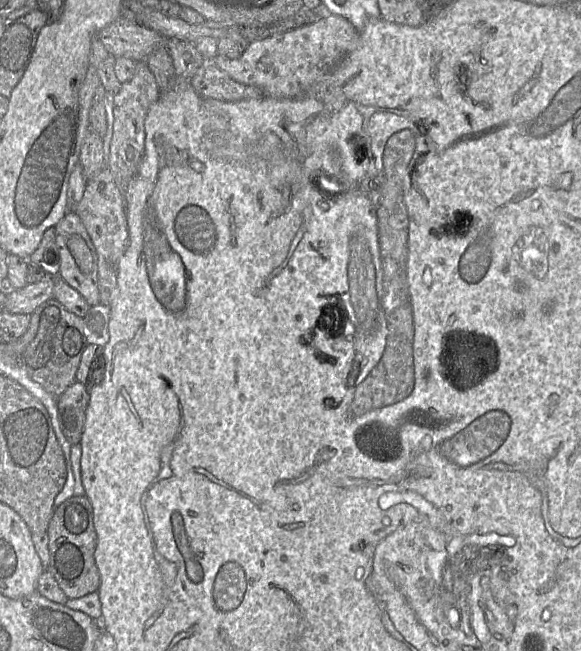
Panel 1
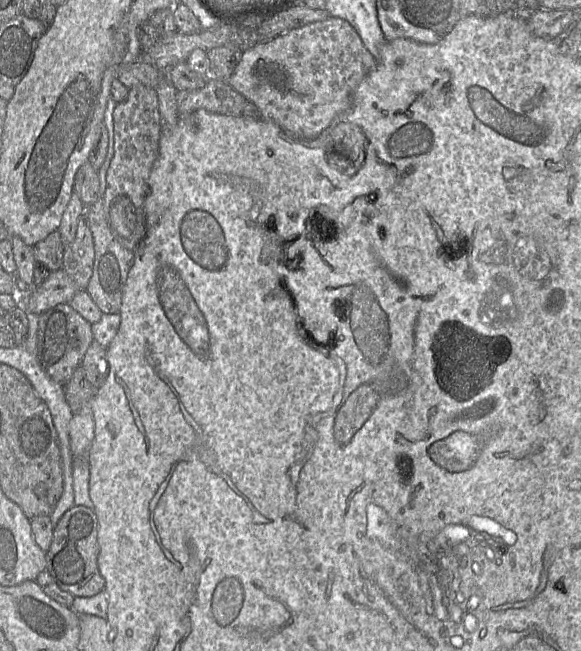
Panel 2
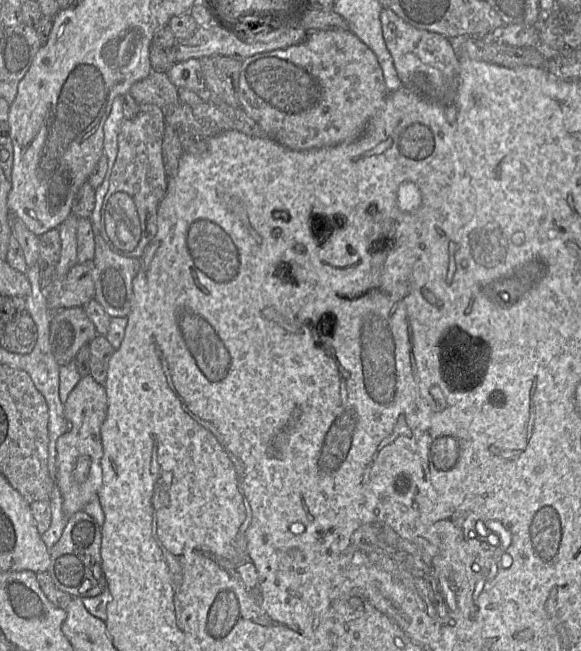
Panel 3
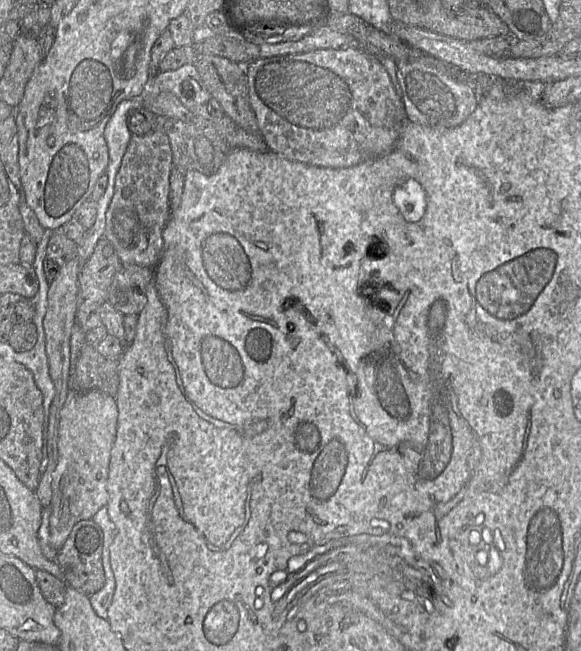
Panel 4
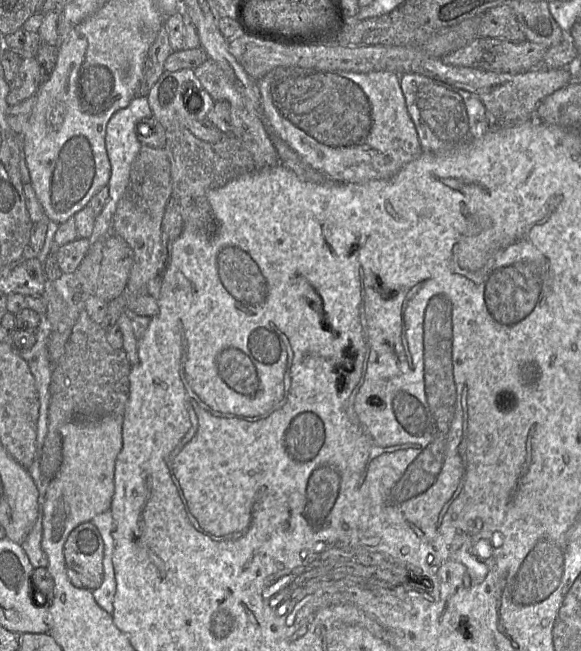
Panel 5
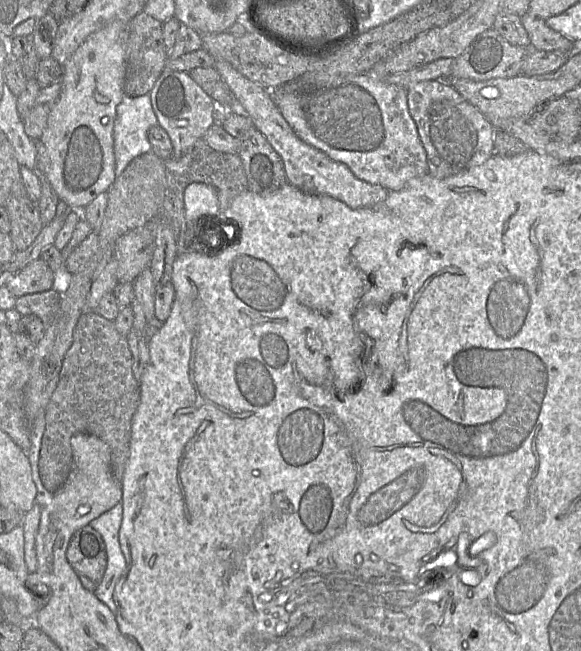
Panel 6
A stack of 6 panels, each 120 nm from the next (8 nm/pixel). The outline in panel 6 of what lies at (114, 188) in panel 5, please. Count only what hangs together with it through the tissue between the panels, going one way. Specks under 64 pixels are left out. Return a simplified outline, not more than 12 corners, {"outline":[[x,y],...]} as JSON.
{"outline":[[149,94],[124,95],[113,127],[116,178],[152,151]]}

